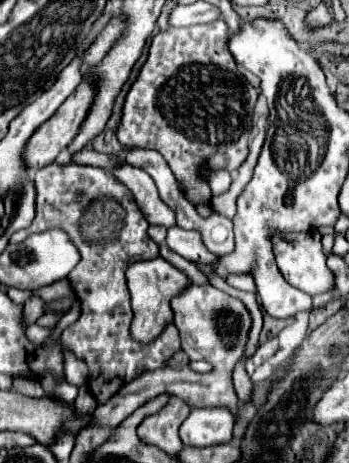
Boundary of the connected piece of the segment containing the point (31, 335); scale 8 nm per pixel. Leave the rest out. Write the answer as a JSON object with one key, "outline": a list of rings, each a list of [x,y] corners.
{"outline":[[[34,323],[26,330],[27,338],[35,345],[42,345],[44,341],[53,333],[53,328],[46,328]]]}

